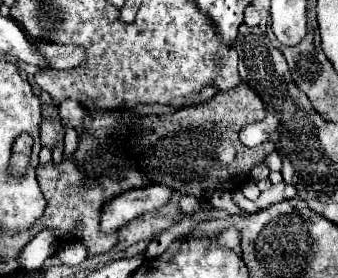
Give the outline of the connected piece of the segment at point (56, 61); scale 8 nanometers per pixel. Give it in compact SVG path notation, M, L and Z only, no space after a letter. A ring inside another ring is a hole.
M41 42L41 44L33 44L33 48L41 52L53 68L61 68L61 70L79 68L87 60L83 46L61 46L61 44Z

